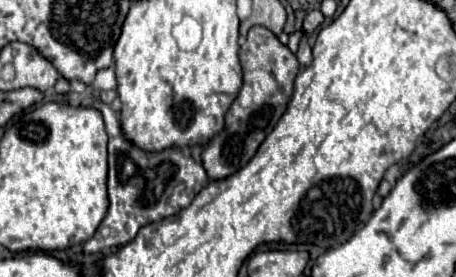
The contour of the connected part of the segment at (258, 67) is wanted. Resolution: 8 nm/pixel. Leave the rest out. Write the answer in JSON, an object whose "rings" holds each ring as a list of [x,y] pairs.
{"rings":[[[254,26],[248,32],[248,40],[240,48],[240,64],[244,72],[244,84],[226,114],[224,128],[212,140],[208,140],[202,152],[202,166],[208,178],[228,178],[254,158],[266,134],[274,130],[276,122],[286,112],[286,104],[294,88],[294,78],[300,70],[298,60],[288,50],[288,46],[280,44],[280,40],[262,26]]]}

